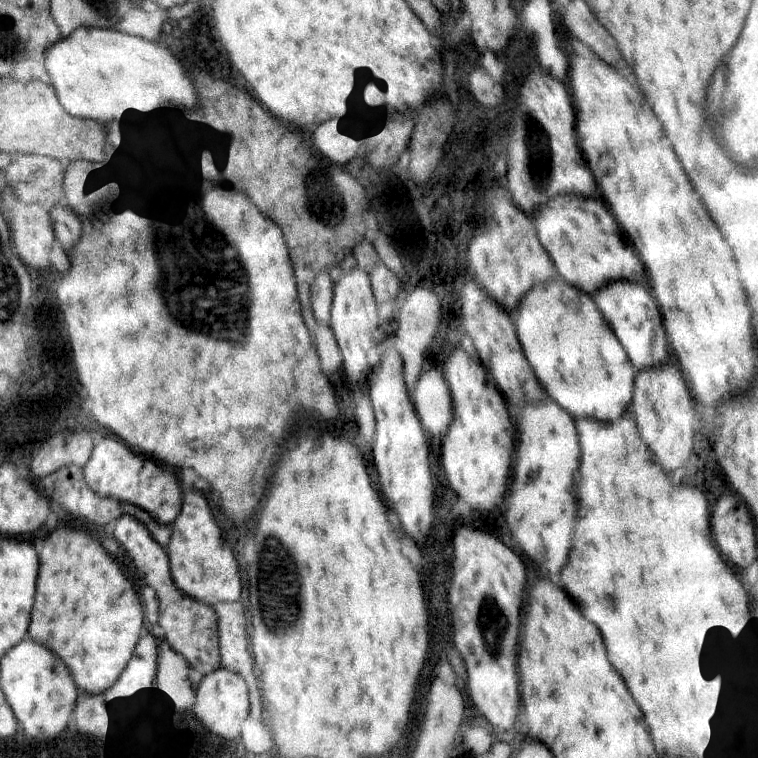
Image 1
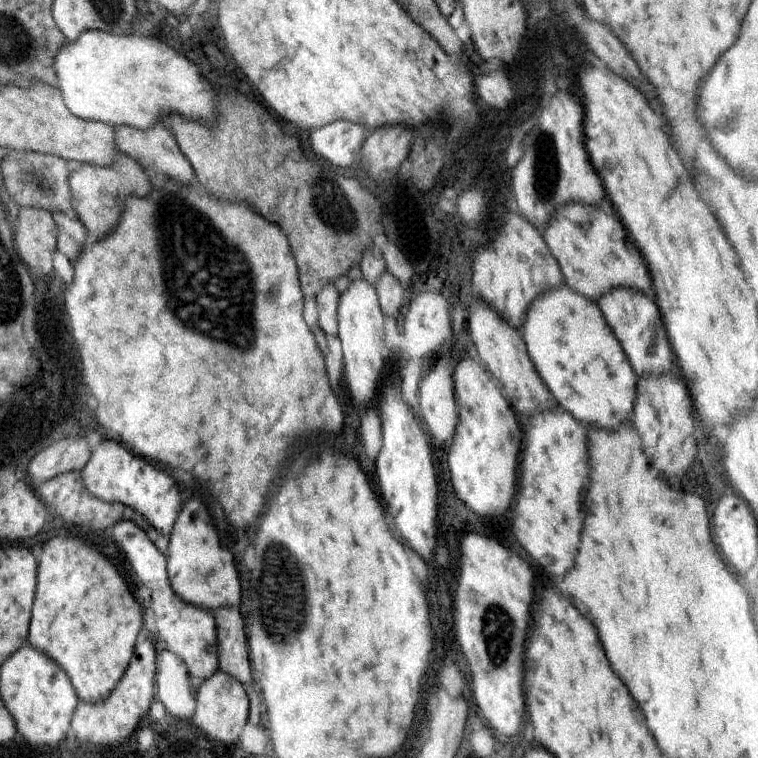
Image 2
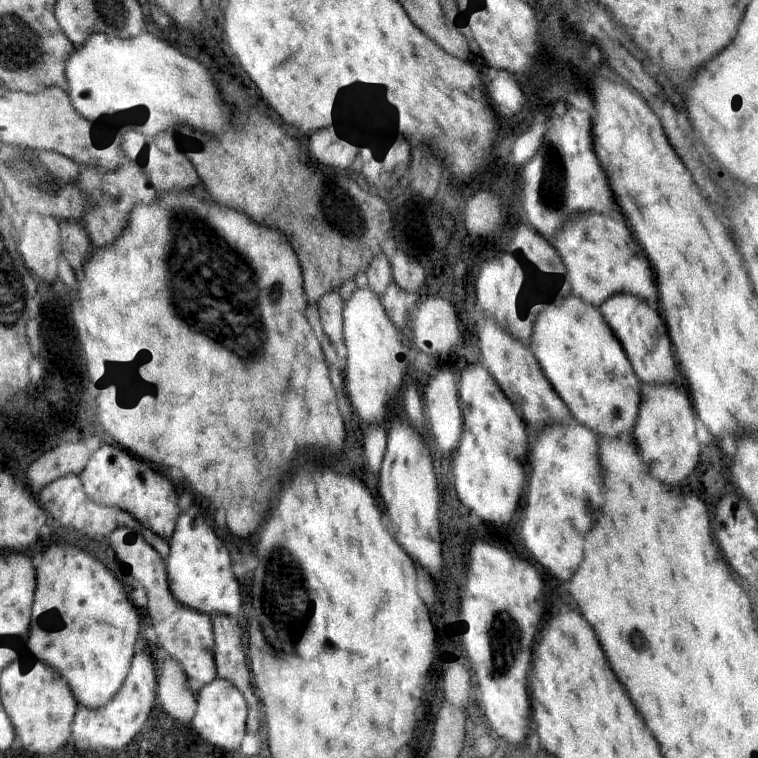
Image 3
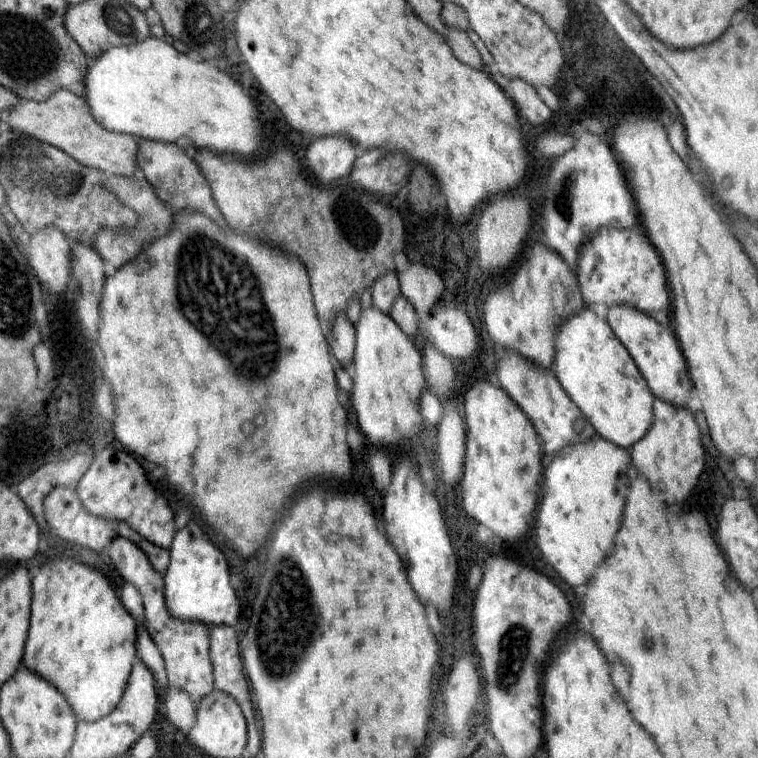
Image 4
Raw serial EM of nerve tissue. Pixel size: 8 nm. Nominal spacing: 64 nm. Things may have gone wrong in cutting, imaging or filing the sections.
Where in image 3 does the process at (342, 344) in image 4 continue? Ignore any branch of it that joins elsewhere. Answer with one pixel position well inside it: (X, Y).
(331, 306)

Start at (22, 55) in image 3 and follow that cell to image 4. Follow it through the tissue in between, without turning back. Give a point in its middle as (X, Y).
(17, 27)

